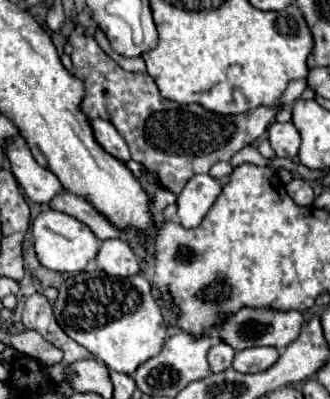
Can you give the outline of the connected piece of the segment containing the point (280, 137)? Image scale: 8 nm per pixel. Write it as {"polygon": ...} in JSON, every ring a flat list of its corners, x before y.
{"polygon":[[274,122,268,128,268,140,270,140,270,146,274,148,276,156,280,156,280,158,292,158,298,154,300,132,290,122,288,124]]}

